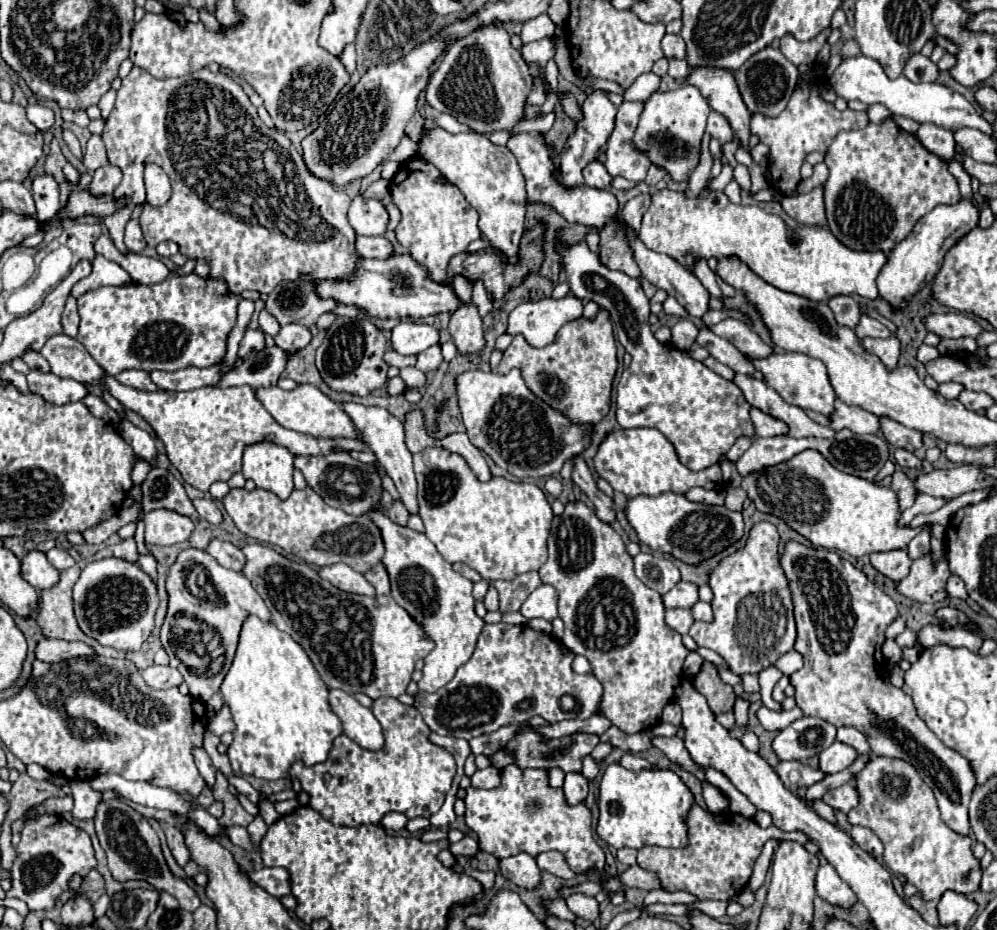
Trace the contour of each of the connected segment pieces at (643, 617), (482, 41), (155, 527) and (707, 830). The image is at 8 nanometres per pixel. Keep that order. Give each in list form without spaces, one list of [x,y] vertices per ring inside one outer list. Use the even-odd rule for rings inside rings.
[[[582,501],[566,505],[560,517],[554,517],[548,539],[548,561],[540,567],[542,583],[558,589],[558,615],[564,621],[562,643],[576,655],[588,657],[592,673],[604,685],[604,699],[600,715],[608,717],[612,725],[624,733],[640,733],[654,727],[662,715],[662,707],[672,701],[672,689],[682,679],[682,665],[690,653],[682,645],[680,633],[664,623],[664,605],[660,593],[646,587],[634,575],[634,563],[628,555],[620,535],[602,523],[596,513]]]
[[[480,27],[472,35],[454,41],[436,73],[432,73],[430,83],[426,87],[426,103],[432,105],[440,113],[452,115],[456,121],[468,125],[476,133],[494,133],[494,131],[508,131],[514,135],[514,127],[522,121],[526,109],[526,97],[532,91],[534,81],[528,73],[528,65],[524,63],[518,49],[510,45],[510,35],[502,27]]]
[[[168,509],[150,511],[144,515],[146,523],[146,545],[174,545],[182,543],[194,531],[190,517],[178,515]]]
[[[694,805],[692,815],[688,815],[688,847],[684,849],[664,849],[664,847],[642,847],[638,851],[638,865],[642,869],[654,871],[660,875],[666,891],[684,889],[702,899],[730,899],[738,895],[752,873],[754,861],[758,859],[766,841],[792,839],[798,843],[808,843],[808,835],[802,831],[780,831],[778,827],[760,829],[754,819],[746,819],[734,813],[710,813]]]

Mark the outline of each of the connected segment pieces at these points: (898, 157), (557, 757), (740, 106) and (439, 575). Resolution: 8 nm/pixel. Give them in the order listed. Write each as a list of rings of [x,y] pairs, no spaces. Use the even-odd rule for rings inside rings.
[[[886,119],[882,123],[868,123],[864,129],[858,131],[838,133],[830,149],[826,151],[824,163],[830,171],[828,181],[824,183],[828,229],[842,245],[854,251],[890,253],[896,243],[908,237],[916,221],[930,213],[938,203],[956,205],[962,199],[958,181],[948,171],[948,163],[930,153],[916,135],[900,129],[892,119]]]
[[[524,727],[520,731],[516,731],[514,739],[510,739],[504,747],[506,755],[514,757],[514,765],[520,769],[562,769],[564,773],[580,773],[582,771],[582,759],[586,755],[592,753],[592,749],[600,743],[598,735],[590,735],[590,733],[574,733],[568,737],[560,737],[560,739],[546,739],[544,735],[540,735],[534,727]]]
[[[696,69],[690,73],[690,83],[696,85],[702,95],[708,99],[710,107],[724,115],[732,125],[738,141],[744,149],[748,149],[750,141],[750,113],[740,99],[740,91],[730,71],[708,71]]]
[[[372,509],[370,519],[380,529],[386,547],[382,565],[390,575],[392,597],[414,619],[424,623],[424,631],[428,631],[430,639],[436,643],[436,647],[426,655],[424,677],[418,681],[418,689],[428,693],[438,691],[454,677],[456,669],[472,657],[476,639],[484,627],[484,619],[474,611],[472,581],[456,573],[424,533],[394,523],[382,509]]]

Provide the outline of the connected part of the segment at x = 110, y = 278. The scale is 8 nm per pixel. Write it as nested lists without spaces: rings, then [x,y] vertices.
[[[96,255],[92,273],[88,277],[80,279],[74,285],[72,291],[70,291],[70,295],[78,297],[78,295],[82,295],[82,293],[86,293],[90,289],[98,289],[98,287],[104,287],[104,285],[128,285],[130,281],[132,281],[130,275],[118,263],[108,261],[102,255]]]

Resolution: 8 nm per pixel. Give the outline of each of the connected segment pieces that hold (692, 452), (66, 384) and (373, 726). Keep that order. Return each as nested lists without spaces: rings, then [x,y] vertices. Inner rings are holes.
[[[584,241],[562,251],[562,261],[572,293],[582,301],[592,299],[610,311],[616,337],[632,355],[632,363],[622,371],[618,383],[616,419],[622,429],[658,429],[674,445],[680,463],[692,471],[718,463],[738,437],[756,435],[750,405],[732,381],[716,375],[686,351],[664,345],[654,337],[648,325],[650,303],[638,279],[628,279],[620,271],[608,271]]]
[[[30,371],[26,379],[32,393],[44,397],[48,403],[54,403],[54,405],[80,401],[88,393],[88,389],[82,383],[76,383],[74,379],[60,379],[58,375],[52,375],[52,373]]]
[[[330,689],[330,707],[342,721],[344,735],[348,735],[360,747],[378,751],[384,745],[382,725],[372,711],[360,705],[350,693],[342,689]]]

